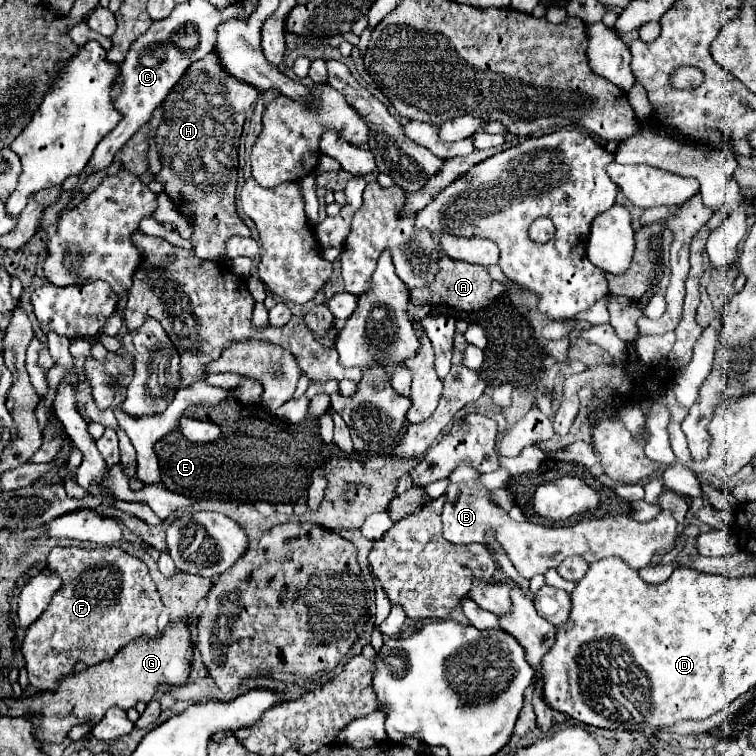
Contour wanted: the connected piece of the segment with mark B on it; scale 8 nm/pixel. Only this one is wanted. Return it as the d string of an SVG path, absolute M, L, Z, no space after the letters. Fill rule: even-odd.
M466 460L466 464L460 464L458 468L454 468L454 472L448 476L448 488L446 488L446 504L444 504L444 512L442 512L442 524L444 524L444 538L448 542L454 544L470 544L470 542L478 542L478 544L490 544L486 534L494 532L494 540L504 548L504 552L510 556L514 568L524 576L524 578L532 578L536 574L546 574L550 568L558 568L558 564L568 558L568 556L582 556L588 564L598 562L606 556L618 556L620 560L624 560L626 564L630 564L630 568L640 570L644 566L650 564L652 556L656 554L666 554L670 550L674 550L674 542L676 542L676 526L678 522L672 518L670 512L660 512L656 518L652 518L650 522L638 522L632 516L604 516L604 518L594 518L594 520L582 520L574 526L538 526L532 522L514 522L506 510L502 510L490 496L490 490L482 488L480 482L480 472L470 464L470 460Z

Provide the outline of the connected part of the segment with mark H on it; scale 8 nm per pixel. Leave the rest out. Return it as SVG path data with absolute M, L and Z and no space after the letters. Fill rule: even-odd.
M210 52L188 68L162 104L164 118L156 130L162 170L156 180L164 184L176 208L194 220L194 254L202 260L226 262L226 240L232 236L250 236L248 226L236 212L234 194L242 124L256 98L258 90L228 76L216 52Z

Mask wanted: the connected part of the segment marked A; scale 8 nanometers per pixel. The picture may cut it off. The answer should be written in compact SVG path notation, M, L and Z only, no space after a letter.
M446 256L440 260L440 264L442 264L440 272L438 272L436 280L430 284L430 288L424 288L424 290L418 288L418 290L410 292L410 302L414 306L426 306L426 304L440 306L440 304L446 304L446 306L456 308L460 312L476 312L476 310L486 308L494 300L494 296L490 292L492 278L490 278L490 274L484 266L450 260Z

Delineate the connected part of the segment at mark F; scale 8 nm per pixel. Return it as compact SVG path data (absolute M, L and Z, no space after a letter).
M116 546L96 550L52 548L48 554L48 570L58 574L64 580L64 586L52 598L48 610L28 628L22 644L28 678L38 692L56 692L58 682L74 674L76 662L96 666L102 660L110 660L126 644L140 640L140 636L146 636L146 640L158 636L156 620L162 612L162 600L158 596L154 580L148 574L148 566L140 558Z

